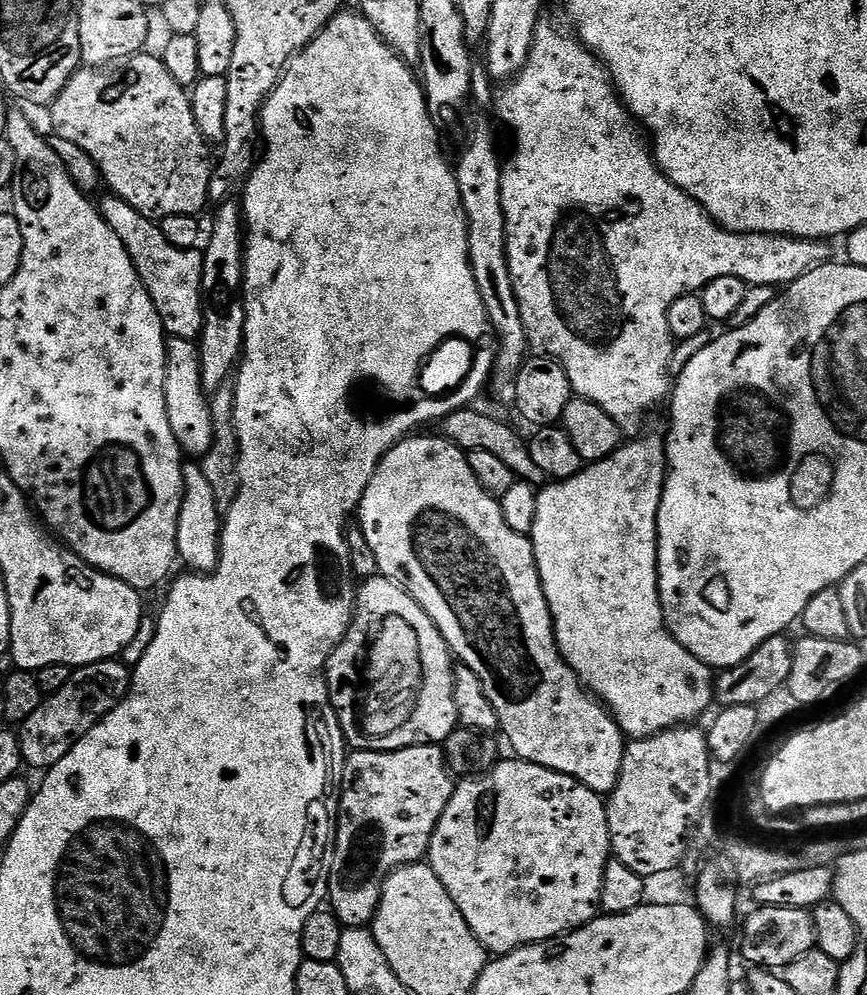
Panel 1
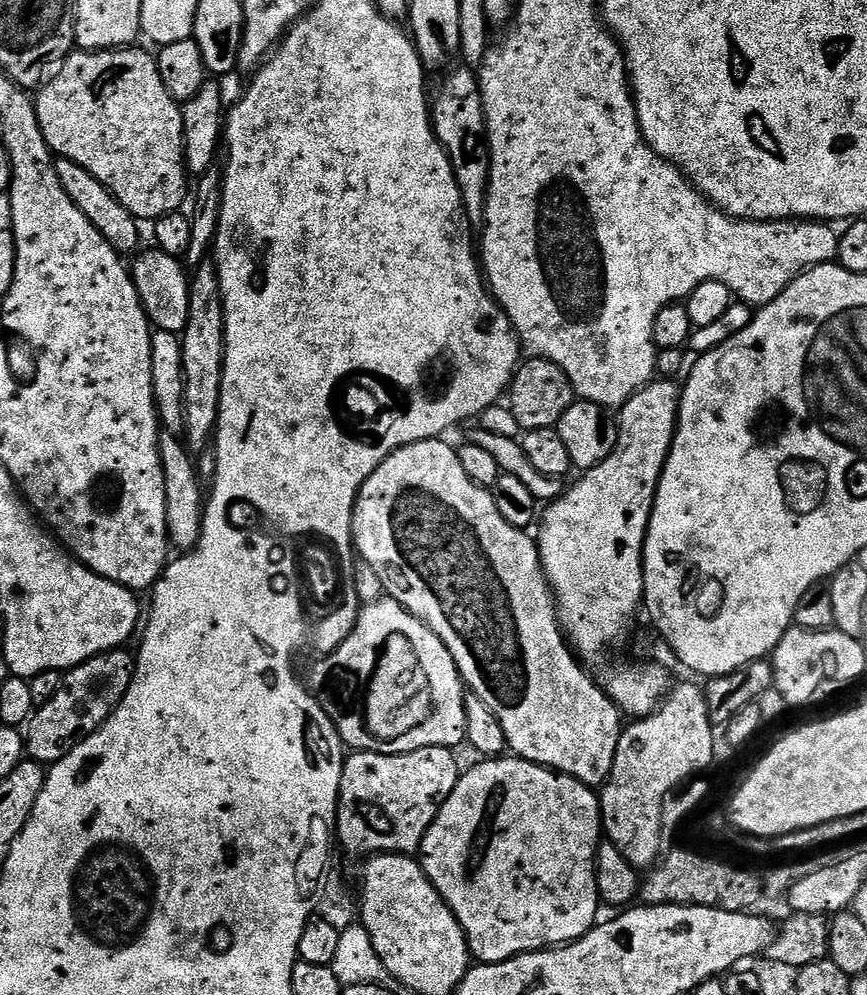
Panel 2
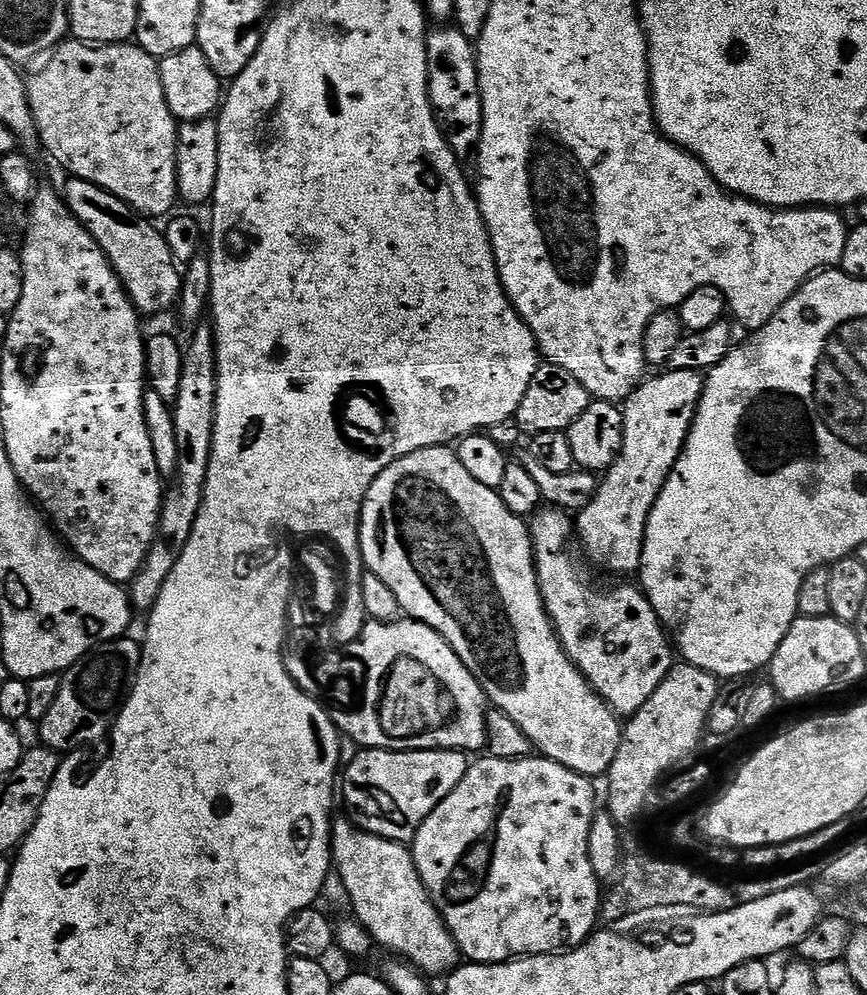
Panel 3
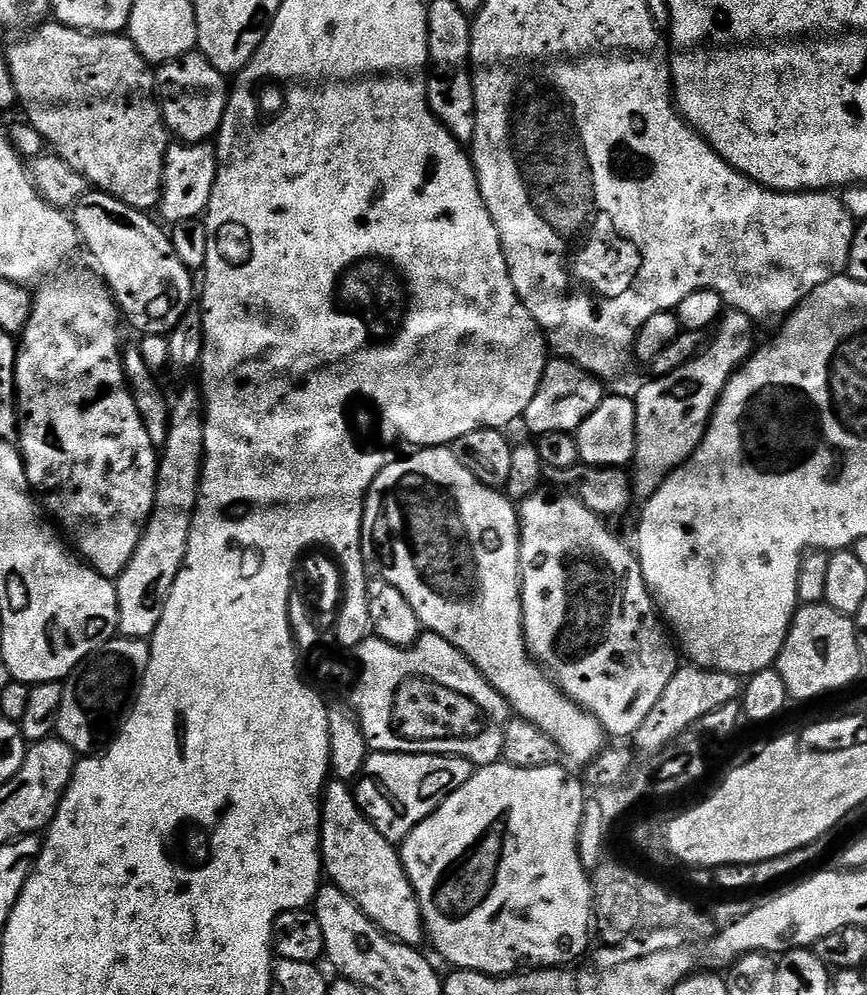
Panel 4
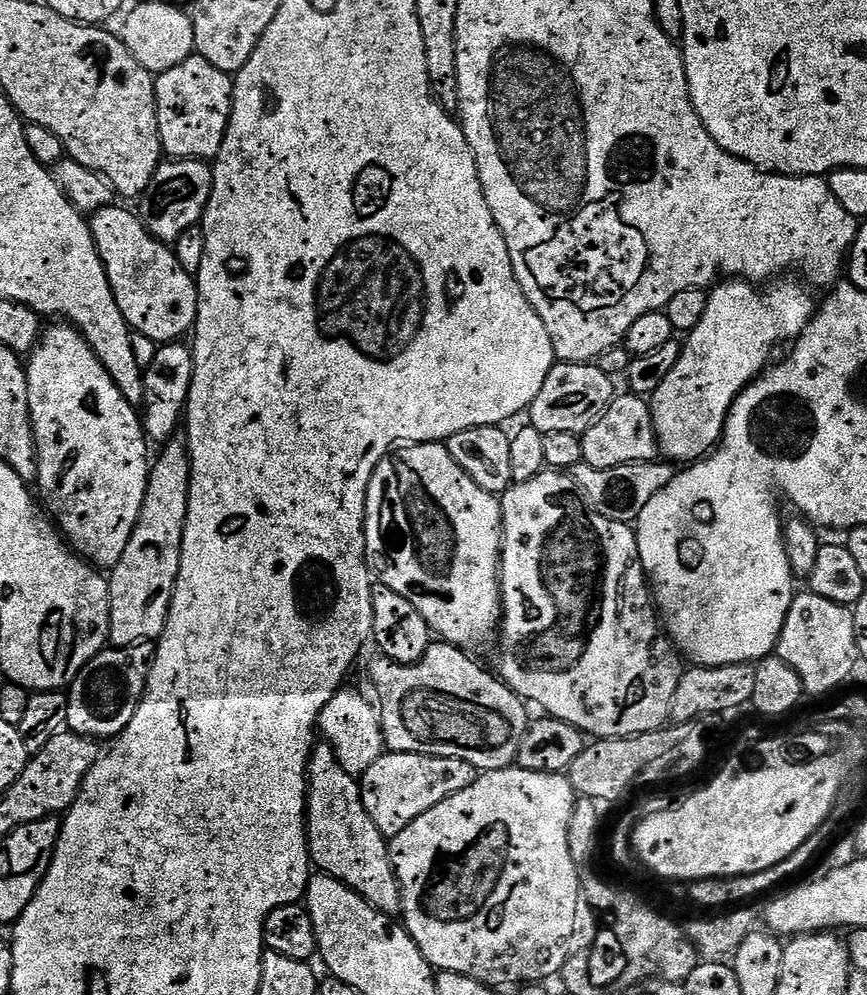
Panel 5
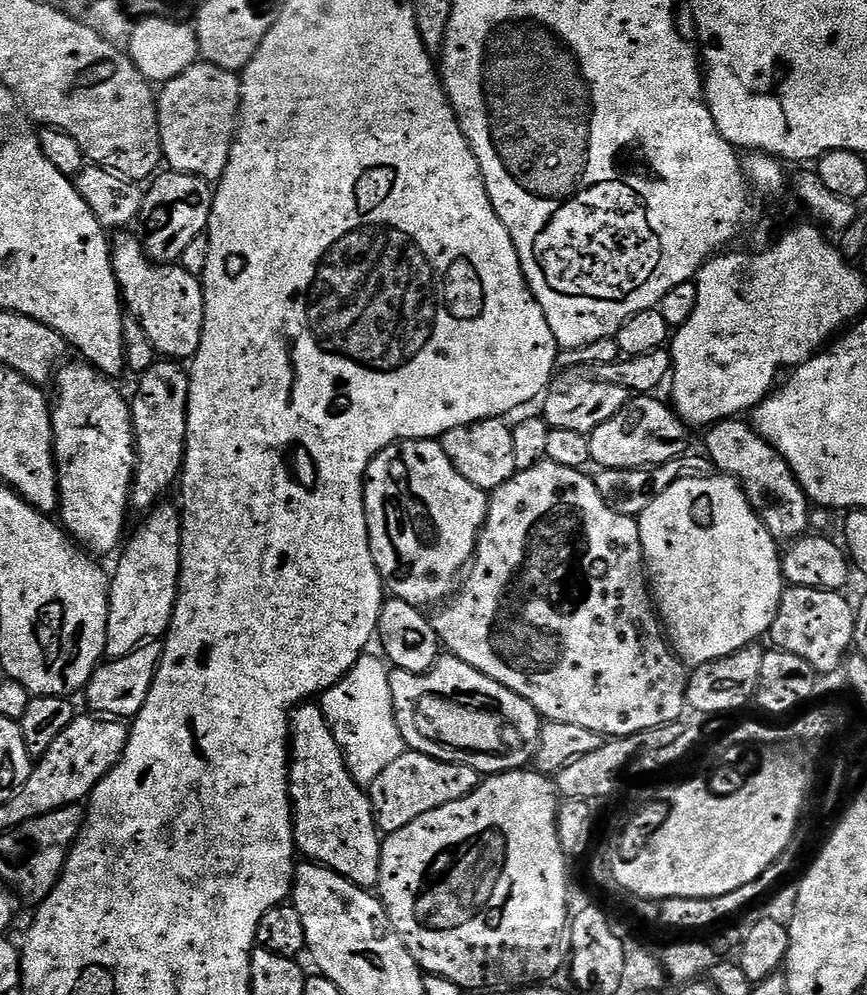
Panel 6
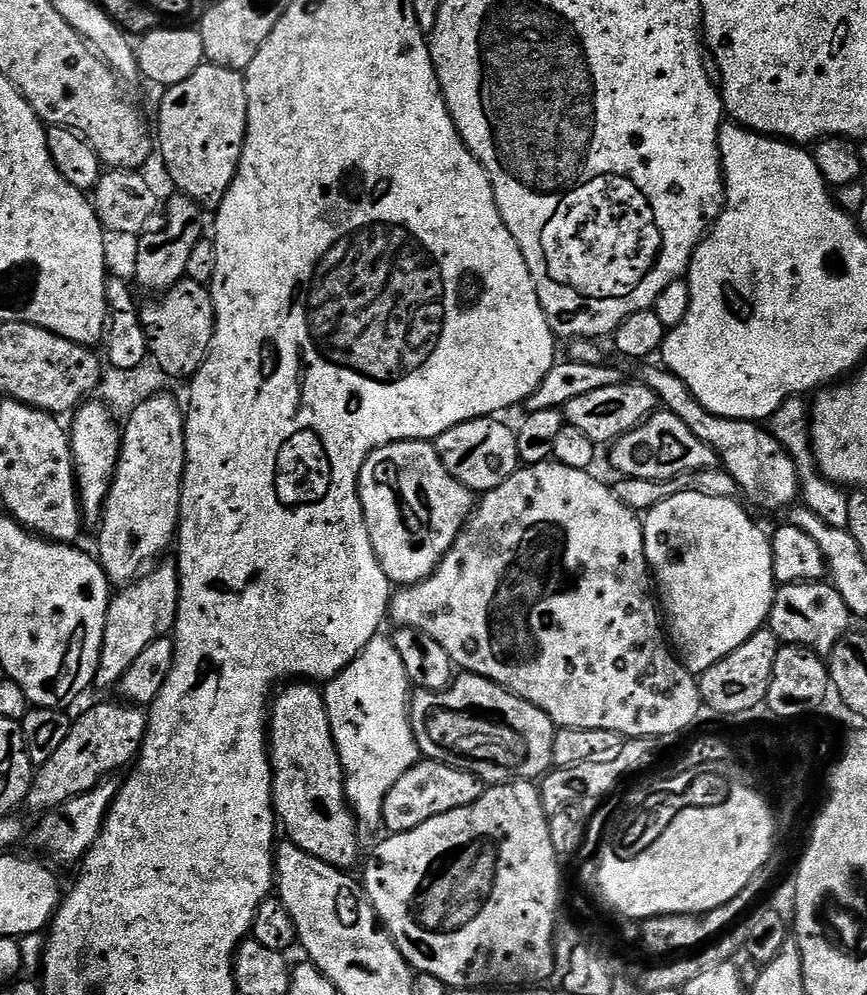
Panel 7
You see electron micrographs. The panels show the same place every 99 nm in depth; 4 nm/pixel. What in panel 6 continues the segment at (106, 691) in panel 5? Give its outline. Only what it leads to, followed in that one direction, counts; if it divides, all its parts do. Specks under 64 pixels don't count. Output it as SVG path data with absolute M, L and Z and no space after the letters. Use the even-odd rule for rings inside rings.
M145 642L122 658L105 659L88 679L87 688L83 689L87 711L101 718L135 718L146 702L146 694L150 694L163 653L163 643Z

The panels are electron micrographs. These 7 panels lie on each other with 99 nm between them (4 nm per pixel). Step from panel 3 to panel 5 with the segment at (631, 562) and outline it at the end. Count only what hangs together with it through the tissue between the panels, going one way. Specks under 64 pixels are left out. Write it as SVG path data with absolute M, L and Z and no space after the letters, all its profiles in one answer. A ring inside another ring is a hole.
M728 278L717 283L708 292L706 314L702 314L702 322L698 322L698 326L694 326L694 330L687 333L674 370L670 370L666 378L662 378L658 390L654 390L650 397L656 447L665 461L687 466L705 459L720 443L732 403L740 397L747 384L751 384L765 368L769 367L776 344L782 343L783 340L795 341L797 336L804 333L806 326L818 311L818 304L817 301L812 301L811 294L802 285L787 280L777 279L769 283L765 287L768 289L763 292L760 289L763 287L755 283Z

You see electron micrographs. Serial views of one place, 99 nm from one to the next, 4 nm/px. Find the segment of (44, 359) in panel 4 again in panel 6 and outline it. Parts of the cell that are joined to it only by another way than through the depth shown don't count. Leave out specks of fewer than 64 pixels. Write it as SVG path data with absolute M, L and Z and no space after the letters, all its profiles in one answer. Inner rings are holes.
M87 362L79 363L67 363L57 375L54 382L56 400L54 396L50 404L60 491L58 520L81 549L100 557L107 552L115 553L125 539L124 523L130 513L132 477L136 474L136 436L132 433L132 410L126 396L112 385L115 383L103 372L97 372Z

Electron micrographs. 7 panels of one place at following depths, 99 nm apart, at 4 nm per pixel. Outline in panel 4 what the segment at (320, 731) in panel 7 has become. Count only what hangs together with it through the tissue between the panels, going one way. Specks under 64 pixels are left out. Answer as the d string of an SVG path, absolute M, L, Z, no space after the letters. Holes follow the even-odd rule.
M333 779L322 793L320 806L322 868L333 885L349 896L385 934L400 944L425 943L424 919L410 878L393 841L387 840L356 804L356 793L345 781Z

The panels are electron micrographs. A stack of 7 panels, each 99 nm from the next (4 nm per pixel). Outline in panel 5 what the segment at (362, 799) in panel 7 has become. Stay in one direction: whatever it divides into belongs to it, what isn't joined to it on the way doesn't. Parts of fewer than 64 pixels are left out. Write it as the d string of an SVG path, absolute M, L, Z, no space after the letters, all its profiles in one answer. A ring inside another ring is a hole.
M345 686L334 694L334 698L330 698L330 702L326 702L318 725L319 735L327 743L331 744L338 762L342 762L342 770L346 770L346 774L357 778L363 776L366 770L370 770L370 766L374 766L374 762L378 762L378 758L384 755L386 751L384 731L380 729L380 717L377 709L374 707L373 701L369 700L362 693L355 692L351 686Z

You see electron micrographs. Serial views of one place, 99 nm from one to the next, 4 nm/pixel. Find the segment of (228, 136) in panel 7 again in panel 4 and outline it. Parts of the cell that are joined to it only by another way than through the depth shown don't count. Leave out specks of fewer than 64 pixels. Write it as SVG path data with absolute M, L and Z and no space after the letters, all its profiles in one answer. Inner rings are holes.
M193 50L169 64L161 64L154 72L154 96L160 105L164 127L177 141L202 144L220 131L220 123L228 105L229 81L210 61Z

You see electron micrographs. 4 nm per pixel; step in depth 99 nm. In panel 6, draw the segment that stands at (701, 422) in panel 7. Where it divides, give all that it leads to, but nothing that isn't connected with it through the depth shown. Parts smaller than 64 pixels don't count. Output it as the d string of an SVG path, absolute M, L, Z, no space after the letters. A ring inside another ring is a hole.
M733 418L711 425L704 440L708 447L706 455L715 464L717 473L727 474L740 482L746 498L768 533L776 539L777 545L791 545L809 531L813 512L810 501L786 458L782 458L770 442L763 440L751 423L744 422L743 419Z

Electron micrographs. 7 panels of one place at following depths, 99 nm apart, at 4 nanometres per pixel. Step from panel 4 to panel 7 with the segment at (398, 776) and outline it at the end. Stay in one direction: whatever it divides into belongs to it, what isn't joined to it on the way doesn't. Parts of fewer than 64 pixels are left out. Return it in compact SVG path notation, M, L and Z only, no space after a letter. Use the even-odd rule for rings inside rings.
M421 759L410 770L406 770L406 774L402 774L402 778L398 778L398 782L394 782L394 786L386 794L383 827L388 827L387 831L392 834L409 832L438 814L446 814L450 810L478 802L485 790L485 781L466 770L442 764L439 760Z

